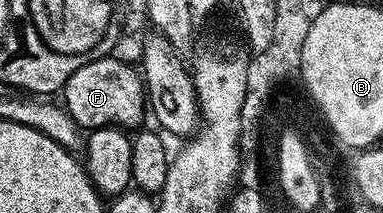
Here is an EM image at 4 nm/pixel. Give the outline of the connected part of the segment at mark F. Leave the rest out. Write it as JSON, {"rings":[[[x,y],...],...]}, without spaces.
{"rings":[[[90,57],[75,72],[71,72],[63,91],[65,111],[85,132],[92,132],[104,126],[140,127],[141,117],[147,114],[146,89],[142,75],[117,58],[97,57]]]}

